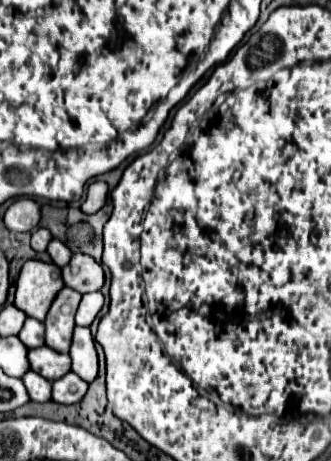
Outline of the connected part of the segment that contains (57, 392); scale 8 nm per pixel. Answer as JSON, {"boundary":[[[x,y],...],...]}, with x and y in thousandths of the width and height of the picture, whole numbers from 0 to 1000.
{"boundary":[[[199,809],[187,822],[157,831],[157,866],[187,879],[218,879],[260,857],[260,844],[260,826],[248,826],[230,809]]]}

